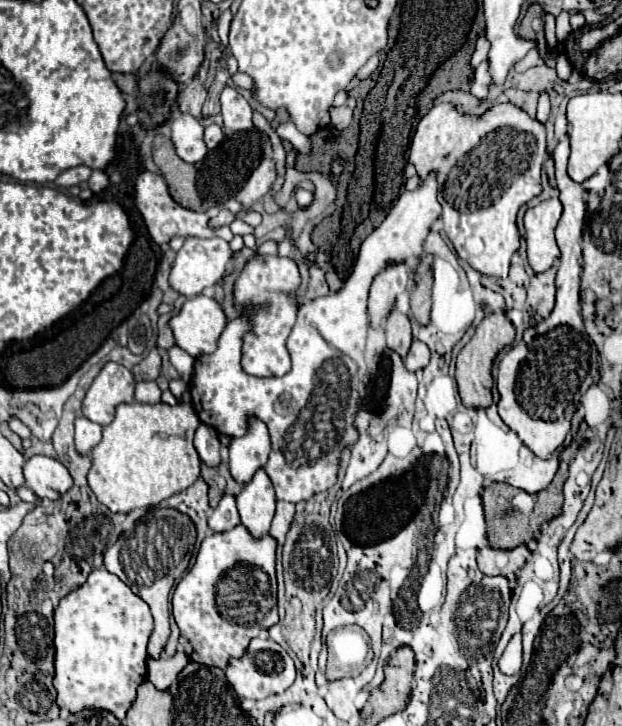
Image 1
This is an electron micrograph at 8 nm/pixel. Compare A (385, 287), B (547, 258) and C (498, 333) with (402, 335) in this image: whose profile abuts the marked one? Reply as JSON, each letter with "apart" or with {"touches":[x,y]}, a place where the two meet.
{"A":{"touches":[388,314]},"B":"apart","C":"apart"}

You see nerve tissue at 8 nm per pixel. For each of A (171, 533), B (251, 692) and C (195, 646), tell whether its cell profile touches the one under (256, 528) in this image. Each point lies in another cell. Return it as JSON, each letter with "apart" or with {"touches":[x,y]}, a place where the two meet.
{"A":"apart","B":"apart","C":{"touches":[251,533]}}

